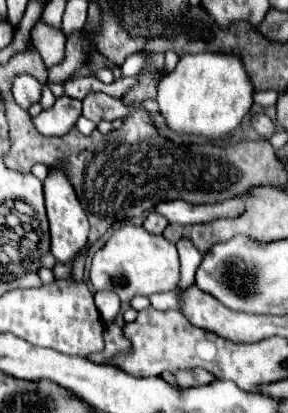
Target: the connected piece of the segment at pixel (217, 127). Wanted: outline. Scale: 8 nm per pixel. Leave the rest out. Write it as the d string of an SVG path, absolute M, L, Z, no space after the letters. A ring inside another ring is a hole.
M185 54L157 88L159 110L169 130L177 134L205 134L207 140L225 140L231 136L253 104L249 76L243 62L233 54Z

